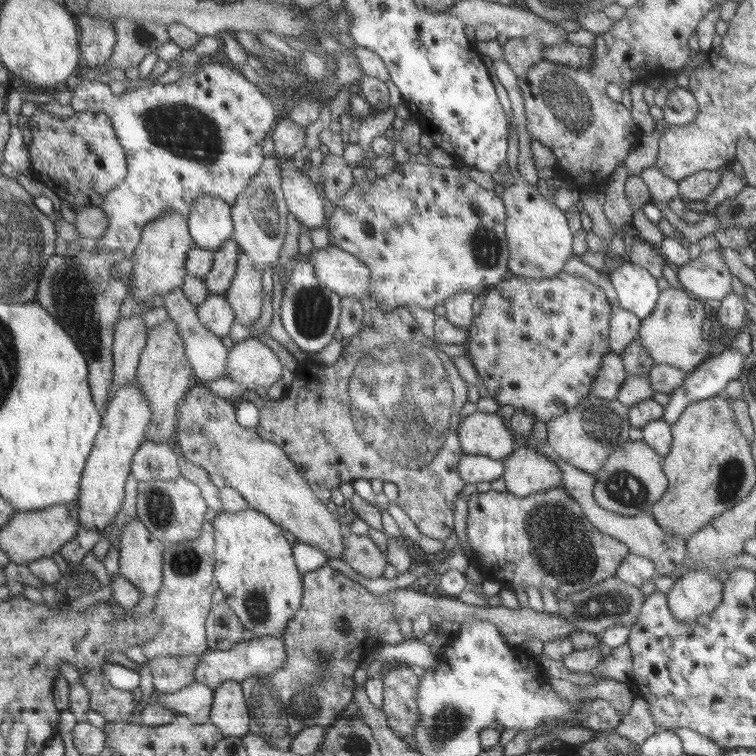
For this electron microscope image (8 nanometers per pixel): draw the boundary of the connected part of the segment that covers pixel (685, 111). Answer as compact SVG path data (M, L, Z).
M677 86L668 92L662 110L669 125L686 125L699 114L699 101L690 90Z

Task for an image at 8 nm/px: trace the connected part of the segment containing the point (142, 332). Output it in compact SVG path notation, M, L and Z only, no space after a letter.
M142 314L130 318L120 318L115 332L115 378L108 390L108 404L122 385L134 381L141 352L148 340L146 323Z

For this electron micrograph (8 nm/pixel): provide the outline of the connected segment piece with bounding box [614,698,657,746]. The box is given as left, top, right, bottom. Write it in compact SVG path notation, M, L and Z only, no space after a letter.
M634 698L629 714L621 720L614 731L638 746L642 745L644 740L657 732L657 727L648 710L648 702L643 698Z

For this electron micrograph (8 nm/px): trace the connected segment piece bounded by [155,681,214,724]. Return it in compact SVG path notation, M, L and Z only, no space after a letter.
M194 681L191 686L173 694L158 692L155 702L176 712L176 715L187 716L193 723L204 724L211 720L214 692L206 684Z

